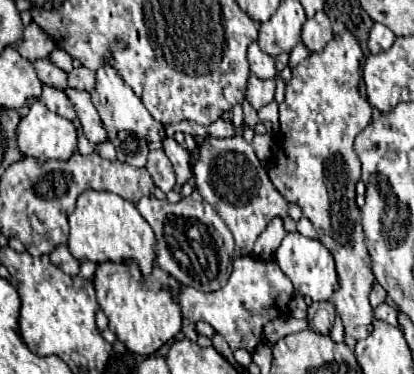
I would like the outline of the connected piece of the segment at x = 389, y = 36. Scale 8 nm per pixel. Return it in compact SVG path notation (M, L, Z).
M375 23L371 33L369 33L369 51L371 53L381 53L381 51L387 51L393 43L395 43L393 31L389 31L381 23Z

